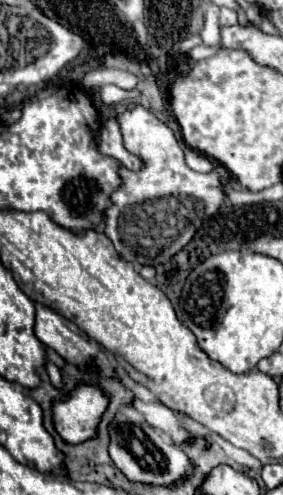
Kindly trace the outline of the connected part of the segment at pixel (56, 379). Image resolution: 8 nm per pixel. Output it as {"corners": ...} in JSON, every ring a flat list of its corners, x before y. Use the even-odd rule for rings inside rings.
{"corners":[[47,361,46,366,44,366,44,369,48,374,52,385,56,387,58,390,63,390,64,386,62,383,62,377,59,368,52,362]]}

